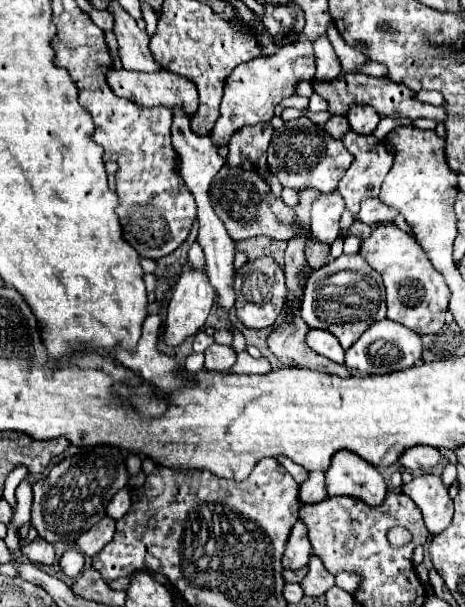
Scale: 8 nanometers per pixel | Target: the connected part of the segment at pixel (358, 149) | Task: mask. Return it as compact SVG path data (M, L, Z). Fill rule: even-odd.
M351 130L343 136L343 144L353 154L355 160L349 166L349 170L345 172L345 176L341 178L337 190L345 200L345 208L353 214L353 220L359 220L359 202L365 198L377 198L379 196L383 178L387 176L387 172L391 168L391 162L393 162L393 154L373 134L371 136L361 136L361 134L355 134Z

